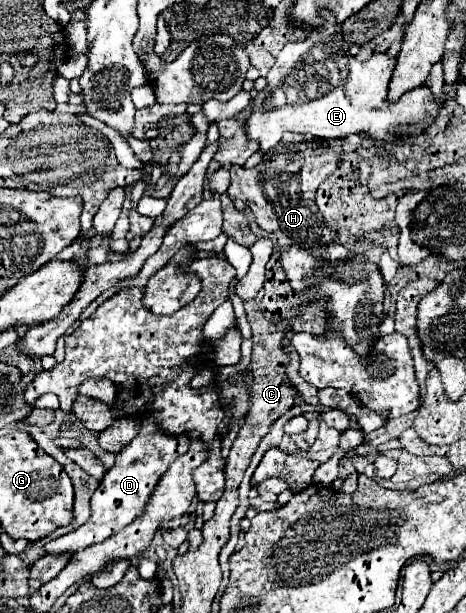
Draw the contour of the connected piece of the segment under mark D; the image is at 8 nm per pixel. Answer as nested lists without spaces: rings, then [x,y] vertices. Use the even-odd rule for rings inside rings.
[[[145,418],[141,422],[141,430],[135,436],[135,440],[131,444],[127,444],[127,448],[123,452],[117,454],[115,464],[107,470],[107,474],[101,480],[101,486],[95,490],[95,494],[91,498],[91,510],[93,510],[91,518],[81,528],[45,544],[47,552],[49,554],[77,552],[77,550],[97,544],[97,542],[109,538],[111,534],[115,534],[117,530],[125,528],[129,522],[133,522],[137,516],[141,516],[141,512],[145,512],[145,504],[149,504],[149,496],[153,496],[153,488],[157,488],[157,480],[161,480],[161,476],[167,472],[169,464],[177,456],[185,454],[187,448],[189,448],[189,436],[185,436],[185,434],[163,436],[153,428],[149,418]]]

